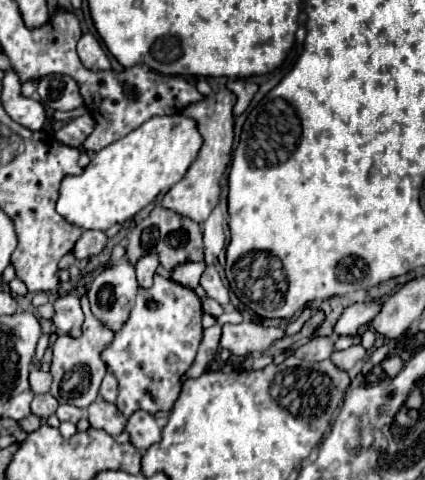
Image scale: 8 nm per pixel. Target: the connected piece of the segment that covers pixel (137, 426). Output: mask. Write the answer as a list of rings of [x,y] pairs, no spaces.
[[[137,410],[133,412],[133,416],[129,418],[127,422],[127,428],[125,428],[131,436],[131,444],[139,450],[147,450],[149,446],[153,446],[155,442],[159,442],[159,426],[153,418],[153,414],[145,412],[145,410]]]

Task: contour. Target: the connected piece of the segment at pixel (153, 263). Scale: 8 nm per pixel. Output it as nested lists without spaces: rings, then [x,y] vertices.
[[[145,254],[143,258],[139,258],[139,260],[137,260],[135,270],[137,270],[139,286],[149,288],[149,286],[153,284],[153,276],[155,276],[155,268],[157,268],[157,266],[159,266],[157,254]]]

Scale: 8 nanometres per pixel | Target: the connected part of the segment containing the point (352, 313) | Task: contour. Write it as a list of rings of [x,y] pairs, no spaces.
[[[357,302],[353,306],[347,306],[341,312],[333,330],[337,336],[353,336],[357,328],[363,324],[369,324],[377,312],[379,312],[379,304],[375,302]]]

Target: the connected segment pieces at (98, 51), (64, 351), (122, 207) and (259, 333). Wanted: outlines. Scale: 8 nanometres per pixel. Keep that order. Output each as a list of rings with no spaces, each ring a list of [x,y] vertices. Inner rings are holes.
[[[83,34],[79,44],[77,44],[77,52],[81,56],[81,62],[87,66],[87,68],[93,68],[93,70],[109,70],[111,64],[109,64],[109,58],[105,54],[105,50],[101,48],[99,40],[93,36],[93,34]]]
[[[87,294],[81,296],[81,308],[85,312],[85,322],[81,326],[81,336],[73,338],[69,334],[61,334],[57,338],[57,342],[53,344],[51,394],[57,398],[59,404],[73,404],[77,408],[87,408],[91,402],[97,400],[99,384],[101,384],[103,376],[107,374],[107,368],[105,368],[103,360],[99,358],[99,354],[101,354],[101,348],[105,348],[105,344],[109,344],[109,340],[113,340],[113,332],[99,318],[93,316],[93,312],[89,308]]]
[[[183,114],[173,116],[153,116],[147,122],[143,122],[137,130],[127,134],[125,138],[105,146],[103,150],[95,152],[89,166],[83,168],[77,176],[65,176],[61,182],[61,196],[57,202],[57,212],[69,220],[71,224],[77,224],[83,230],[107,230],[113,224],[123,224],[125,220],[133,218],[139,210],[143,210],[147,204],[151,204],[157,194],[167,192],[173,184],[177,184],[191,162],[197,158],[197,152],[201,148],[201,134],[197,130],[197,122],[193,118],[187,118]]]
[[[255,322],[225,324],[221,336],[221,348],[231,350],[235,356],[245,356],[251,352],[265,352],[281,336],[283,330],[267,328]]]

